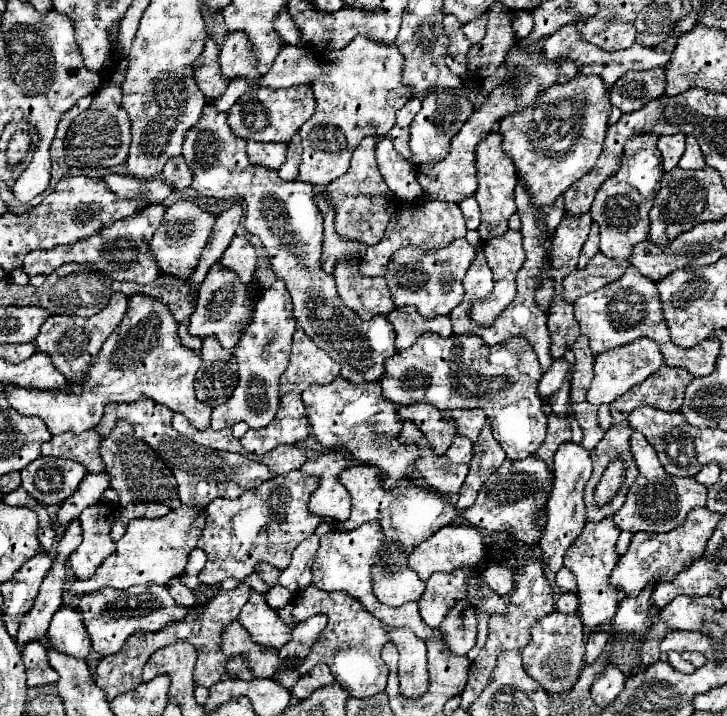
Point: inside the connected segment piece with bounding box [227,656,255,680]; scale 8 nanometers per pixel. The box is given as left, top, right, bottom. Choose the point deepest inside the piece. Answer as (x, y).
(237, 665)

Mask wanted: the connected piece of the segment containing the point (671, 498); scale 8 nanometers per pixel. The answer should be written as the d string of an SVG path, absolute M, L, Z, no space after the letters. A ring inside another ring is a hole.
M633 432L629 444L631 444L633 460L635 460L635 466L639 468L639 474L627 492L625 504L613 516L615 526L621 532L631 532L631 534L637 534L637 532L651 532L651 534L669 532L669 530L681 526L685 522L685 516L693 508L705 506L707 488L703 484L699 484L695 478L667 476L667 472L659 464L655 450L651 448L651 444L645 440L645 436L641 432Z

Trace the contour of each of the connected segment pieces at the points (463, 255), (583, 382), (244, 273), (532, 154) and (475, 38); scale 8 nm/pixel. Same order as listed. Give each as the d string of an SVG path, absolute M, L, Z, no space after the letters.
M463 238L455 240L447 248L439 252L419 252L419 248L401 248L389 264L387 284L391 290L391 298L397 308L415 306L421 316L435 318L441 314L449 314L455 306L463 302L463 276L475 260L475 248Z
M579 336L575 344L571 346L571 352L575 354L575 364L571 370L571 404L583 404L587 384L591 384L593 376L593 354L589 350L587 336Z
M235 236L229 244L229 248L225 250L223 258L221 258L221 268L231 270L239 276L239 280L243 280L245 284L249 284L255 276L255 248L247 242L247 238L243 236Z
M577 74L571 82L545 88L523 112L499 120L503 150L511 156L519 178L527 184L537 206L549 206L575 180L585 176L603 148L607 118L611 112L609 92L595 74Z
M467 22L467 24L463 26L463 32L465 32L465 36L471 40L471 44L483 40L483 36L485 36L485 24L487 24L487 22Z

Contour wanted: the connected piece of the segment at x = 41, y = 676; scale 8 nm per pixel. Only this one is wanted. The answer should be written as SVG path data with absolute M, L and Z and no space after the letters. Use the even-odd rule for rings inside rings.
M29 640L23 648L23 660L27 670L27 684L33 686L45 686L57 682L57 672L47 662L45 646L39 640Z

